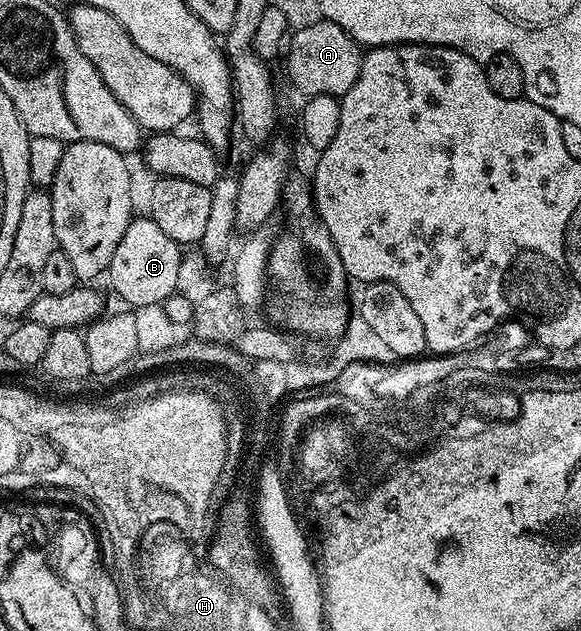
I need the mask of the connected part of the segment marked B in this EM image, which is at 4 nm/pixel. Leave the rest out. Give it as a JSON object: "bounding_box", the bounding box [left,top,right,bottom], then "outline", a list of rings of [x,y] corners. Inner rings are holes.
{"bounding_box":[107,217,183,308],"outline":[[[134,217],[110,261],[107,273],[114,292],[131,308],[162,304],[177,292],[183,252],[179,244],[166,236],[150,217]]]}

